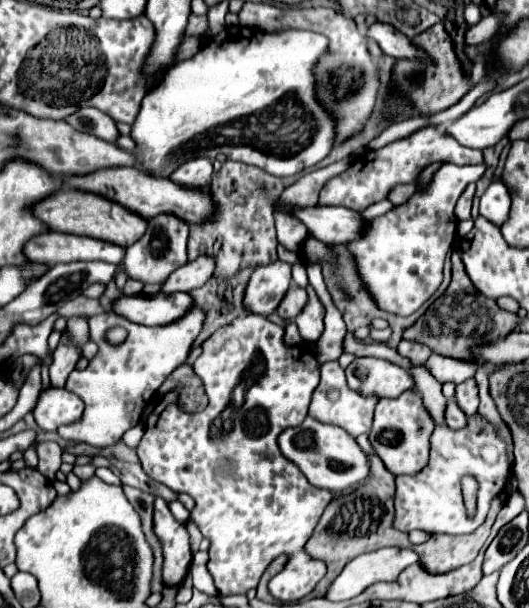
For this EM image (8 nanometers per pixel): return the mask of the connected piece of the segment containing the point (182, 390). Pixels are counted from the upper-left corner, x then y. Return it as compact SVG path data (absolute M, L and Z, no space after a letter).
M182 363L182 367L176 367L172 371L172 375L156 391L154 401L162 399L170 391L178 393L178 405L188 413L198 413L206 407L206 393L202 391L202 381L198 379L198 375L194 375L192 365L188 363Z

